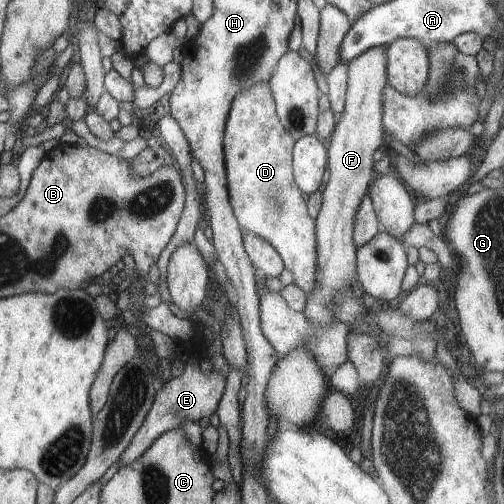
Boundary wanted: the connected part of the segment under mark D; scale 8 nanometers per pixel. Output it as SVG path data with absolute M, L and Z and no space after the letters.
M258 82L252 88L243 89L239 93L235 104L232 105L231 116L228 117L225 138L228 190L235 216L239 220L242 232L258 234L279 251L287 269L294 276L294 284L300 286L307 296L310 296L318 281L319 251L316 238L318 223L309 213L306 200L302 196L303 191L300 190L295 178L295 141L279 117L269 83Z

